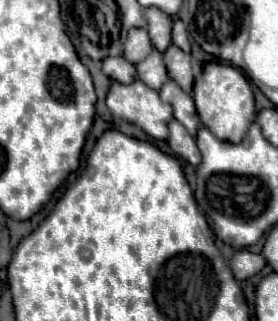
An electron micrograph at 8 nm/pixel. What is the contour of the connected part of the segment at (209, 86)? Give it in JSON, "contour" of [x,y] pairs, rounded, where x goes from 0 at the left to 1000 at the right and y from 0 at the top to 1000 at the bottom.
{"contour":[[[741,196],[727,240],[698,259],[691,283],[705,346],[719,358],[719,377],[763,408],[770,427],[791,439],[827,439],[827,445],[863,445],[899,396],[899,383],[921,364],[914,340],[914,296],[899,277],[899,259],[885,252],[878,227],[835,202],[806,196]]]}

